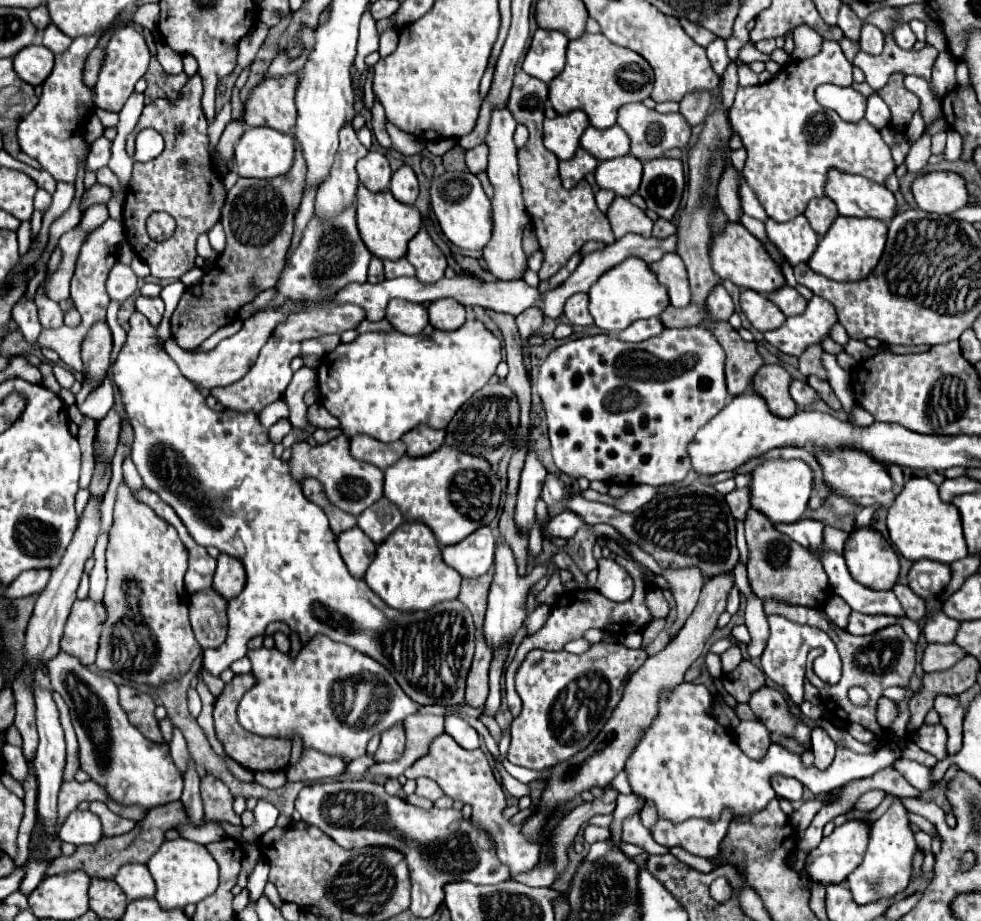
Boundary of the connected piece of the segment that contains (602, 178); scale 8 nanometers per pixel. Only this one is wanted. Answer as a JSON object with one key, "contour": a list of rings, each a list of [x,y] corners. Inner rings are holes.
{"contour":[[[628,154],[624,158],[614,158],[600,162],[596,168],[596,182],[604,190],[612,190],[618,196],[630,198],[640,188],[642,178],[642,162]]]}

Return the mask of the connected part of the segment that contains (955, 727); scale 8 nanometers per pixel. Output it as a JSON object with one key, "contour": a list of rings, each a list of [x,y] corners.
{"contour":[[[938,696],[934,708],[940,712],[940,722],[948,730],[948,754],[956,754],[962,748],[962,706],[950,696]]]}

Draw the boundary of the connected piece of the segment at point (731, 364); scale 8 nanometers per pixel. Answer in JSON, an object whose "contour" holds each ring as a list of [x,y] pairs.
{"contour":[[[710,322],[710,330],[726,352],[726,384],[732,396],[748,392],[752,378],[764,364],[754,342],[744,342],[728,322]]]}

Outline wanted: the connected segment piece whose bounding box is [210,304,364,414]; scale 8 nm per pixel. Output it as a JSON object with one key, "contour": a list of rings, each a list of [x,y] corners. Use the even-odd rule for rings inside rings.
{"contour":[[[344,304],[344,306],[324,306],[324,308],[308,308],[294,312],[286,322],[278,324],[266,346],[260,350],[260,356],[256,364],[250,368],[250,372],[240,378],[238,382],[222,388],[212,388],[210,394],[224,406],[236,412],[260,412],[264,406],[280,400],[284,396],[286,386],[292,380],[290,360],[300,354],[300,342],[306,338],[318,338],[324,334],[342,334],[344,330],[350,330],[358,326],[358,322],[364,320],[364,310],[360,306]]]}

